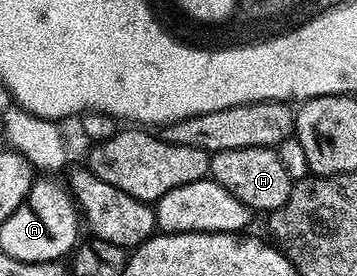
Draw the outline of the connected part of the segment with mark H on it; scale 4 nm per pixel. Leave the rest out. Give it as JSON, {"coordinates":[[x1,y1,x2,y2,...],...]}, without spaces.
{"coordinates":[[268,146,213,151,210,154,209,177,228,192,232,192,232,196,236,196,236,200,240,200,240,204,244,204,252,212,269,212,280,208,280,204,288,200,294,187,284,164,280,164,277,149]]}

